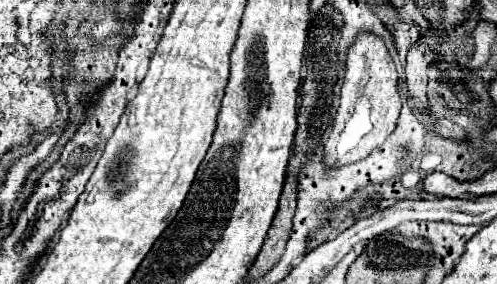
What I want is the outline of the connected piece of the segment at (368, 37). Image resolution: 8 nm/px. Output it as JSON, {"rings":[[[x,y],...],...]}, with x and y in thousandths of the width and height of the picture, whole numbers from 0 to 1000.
{"rings":[[[724,120],[700,183],[696,275],[684,324],[684,380],[668,437],[668,465],[652,493],[656,570],[664,585],[692,585],[700,570],[720,570],[736,556],[797,451],[809,373],[797,296],[797,232],[773,162],[773,141],[753,120]]]}

